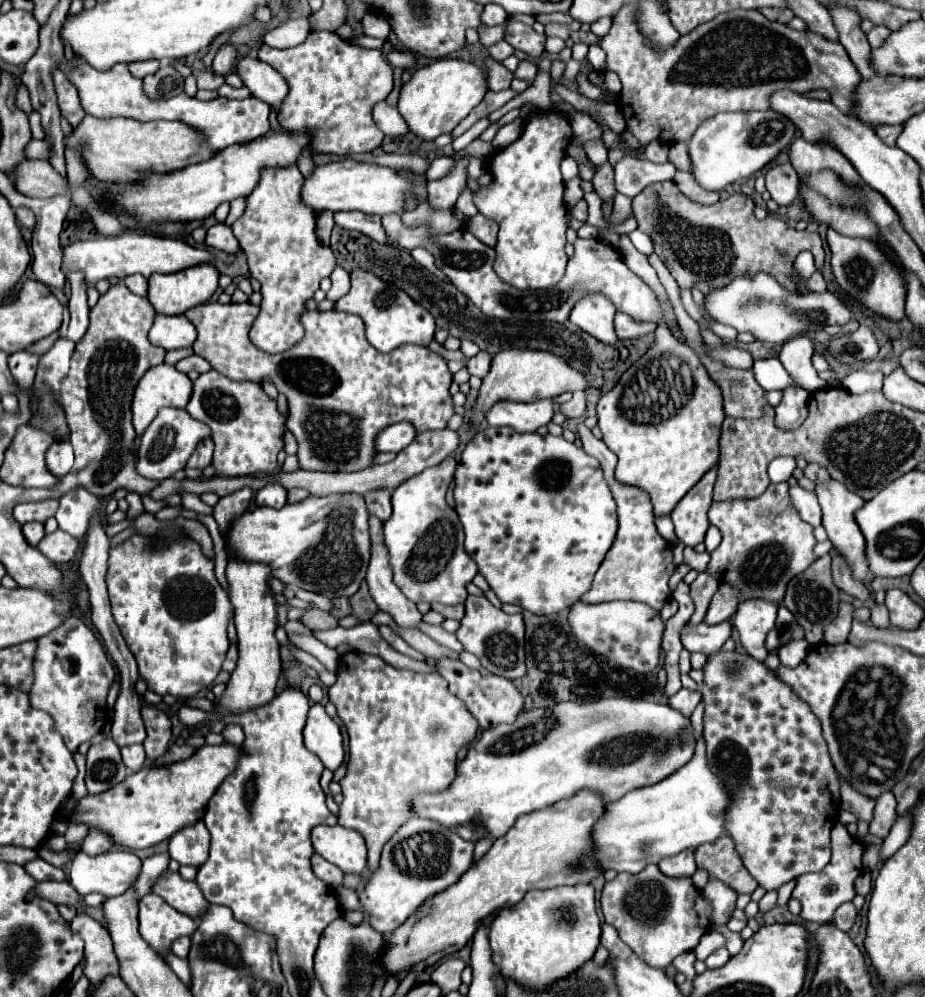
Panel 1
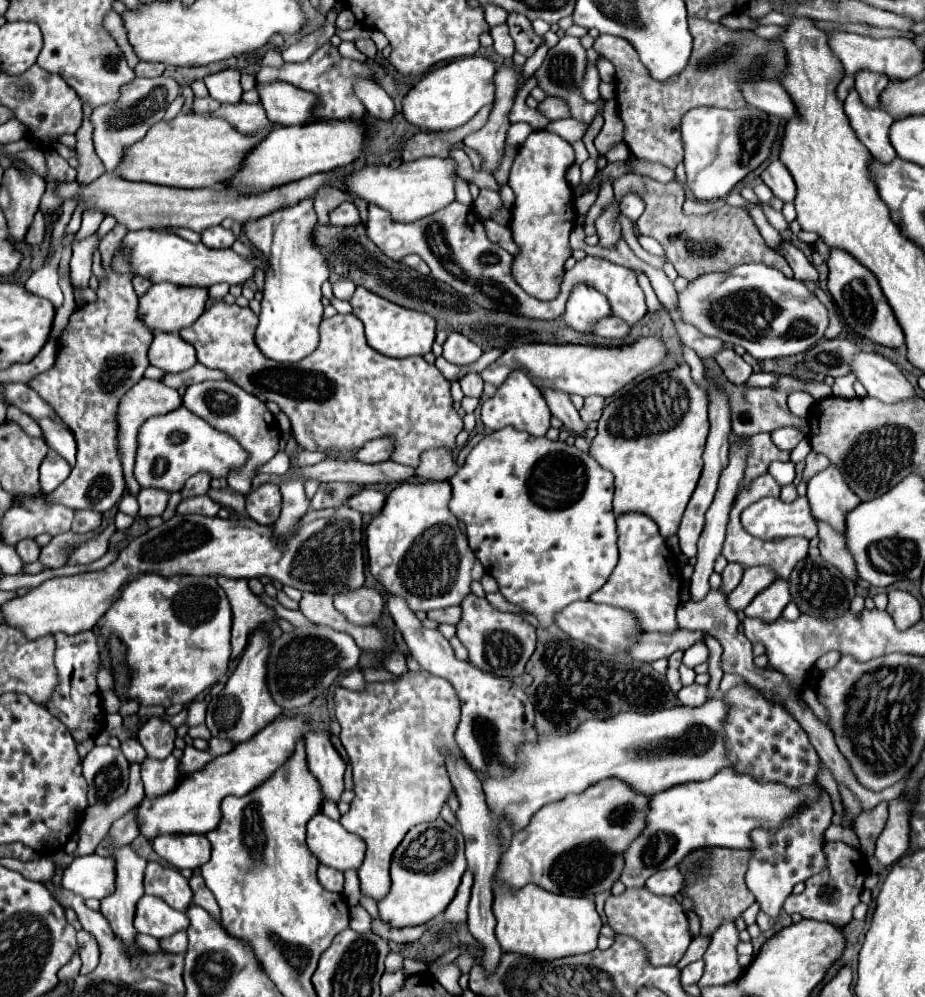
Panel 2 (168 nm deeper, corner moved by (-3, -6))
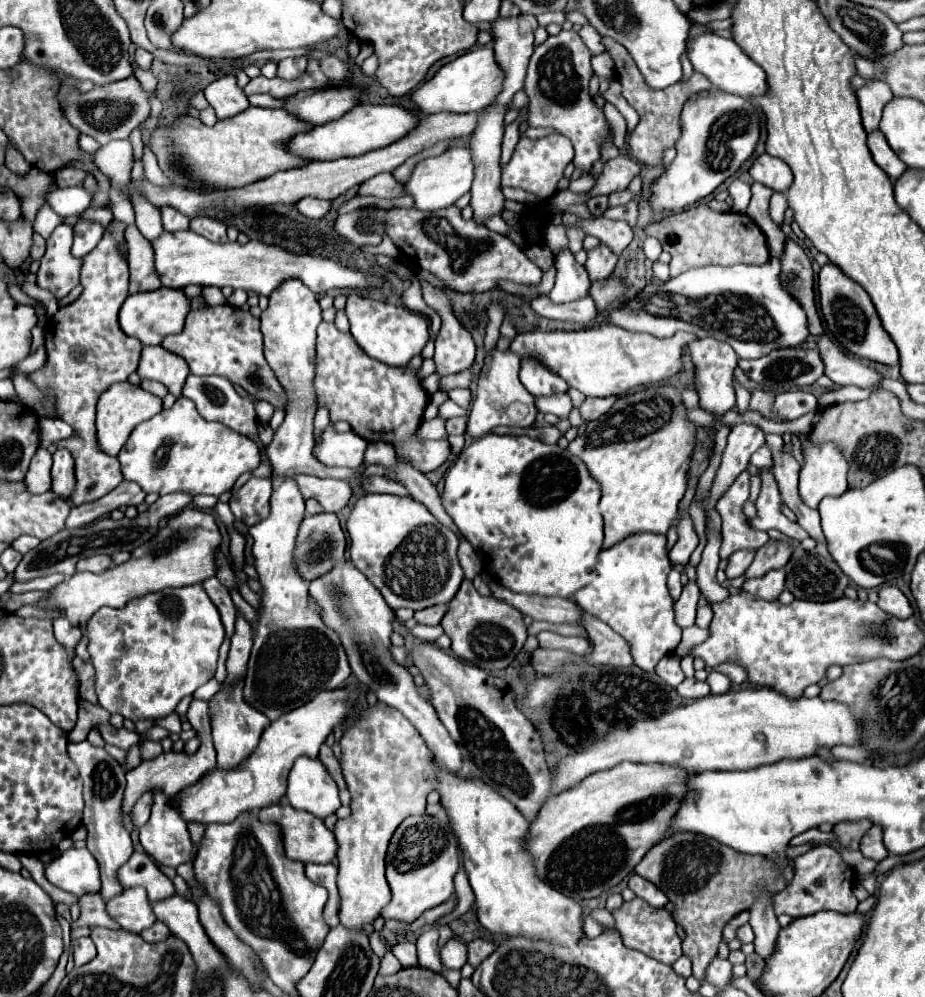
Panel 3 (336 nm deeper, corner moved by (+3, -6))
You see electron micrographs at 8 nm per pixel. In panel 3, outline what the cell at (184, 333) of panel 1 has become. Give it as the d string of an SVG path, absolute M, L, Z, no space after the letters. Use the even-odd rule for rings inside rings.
M145 346L137 368L141 378L163 382L173 396L181 396L181 388L189 376L187 362L181 356L167 352L163 346Z

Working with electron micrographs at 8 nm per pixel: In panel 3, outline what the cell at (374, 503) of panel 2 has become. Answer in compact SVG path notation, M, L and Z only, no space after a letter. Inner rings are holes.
M297 476L299 490L305 498L315 498L325 508L325 512L341 512L353 492L347 482L341 480L321 480L317 476Z

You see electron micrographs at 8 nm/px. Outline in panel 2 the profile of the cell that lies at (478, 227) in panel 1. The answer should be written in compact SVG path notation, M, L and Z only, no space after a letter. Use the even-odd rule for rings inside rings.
M487 220L483 224L485 224L485 230L489 232L489 240L501 244L501 248L505 248L509 254L517 254L519 252L519 246L513 242L513 234L511 234L509 226L501 226L495 220Z

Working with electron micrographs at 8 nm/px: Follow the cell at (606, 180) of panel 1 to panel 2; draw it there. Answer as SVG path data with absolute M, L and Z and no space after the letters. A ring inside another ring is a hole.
M613 202L595 222L597 228L597 236L599 236L599 246L603 248L611 248L621 240L621 226L617 224L617 216L619 216L619 204Z

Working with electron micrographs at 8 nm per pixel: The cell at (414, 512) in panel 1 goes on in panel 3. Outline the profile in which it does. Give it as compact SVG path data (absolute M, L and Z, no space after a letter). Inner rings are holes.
M365 494L353 508L349 520L347 520L347 532L351 538L351 560L353 564L379 588L383 598L393 610L399 608L411 608L421 610L435 604L449 604L459 590L459 584L463 582L463 570L457 560L457 534L447 528L445 524L439 524L419 500L411 496L393 496L393 494Z

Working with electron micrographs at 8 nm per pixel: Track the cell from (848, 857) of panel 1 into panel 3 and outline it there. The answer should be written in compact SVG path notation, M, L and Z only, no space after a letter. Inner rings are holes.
M813 846L803 856L795 858L795 878L793 882L783 890L777 892L773 898L773 908L777 914L789 914L793 918L807 916L809 910L805 908L809 902L821 902L821 910L833 910L839 914L851 914L857 908L857 898L853 896L853 880L855 872L841 860L839 852L831 846Z

